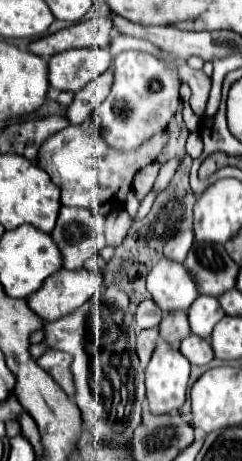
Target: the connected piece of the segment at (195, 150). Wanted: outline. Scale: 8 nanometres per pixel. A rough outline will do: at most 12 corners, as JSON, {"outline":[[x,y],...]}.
{"outline":[[197,132],[190,133],[186,141],[186,153],[199,158],[204,144]]}

